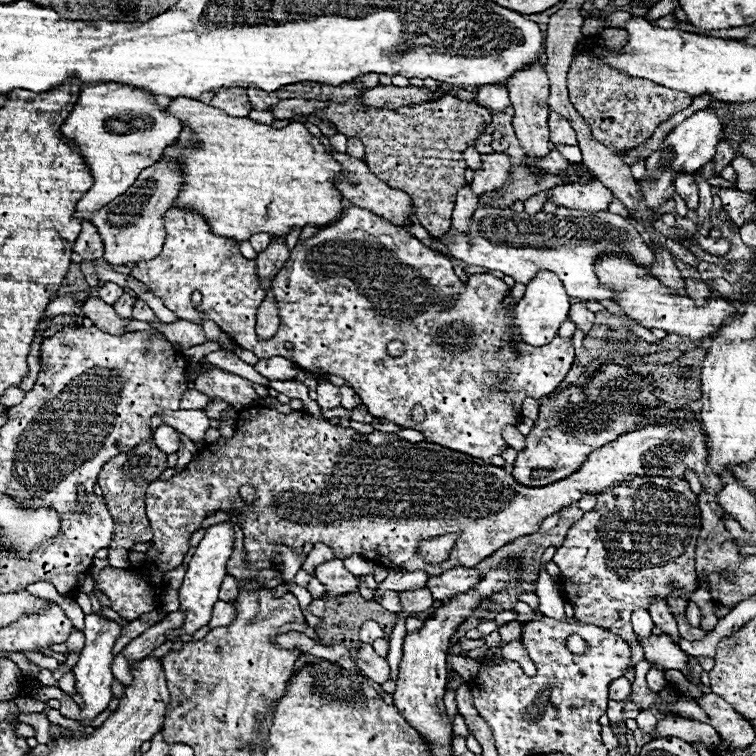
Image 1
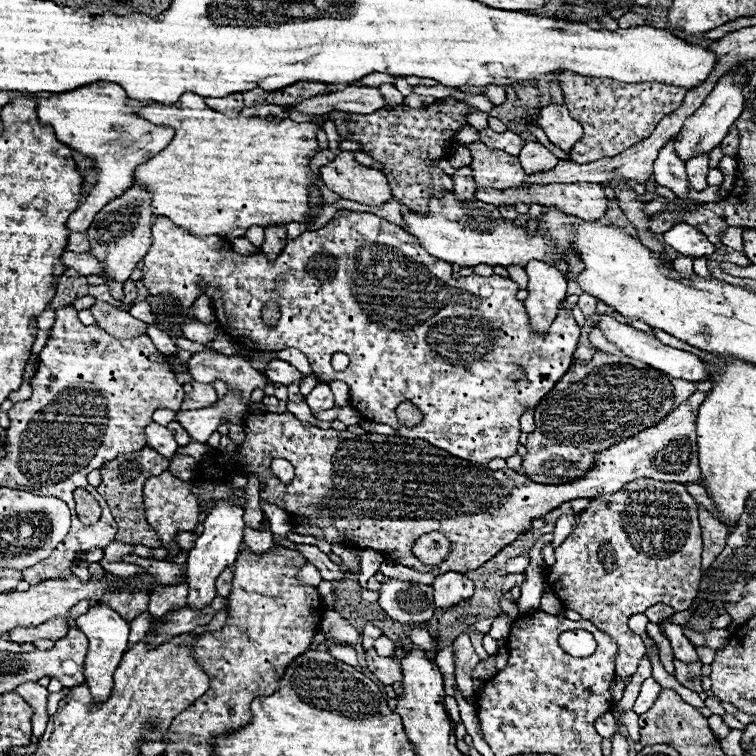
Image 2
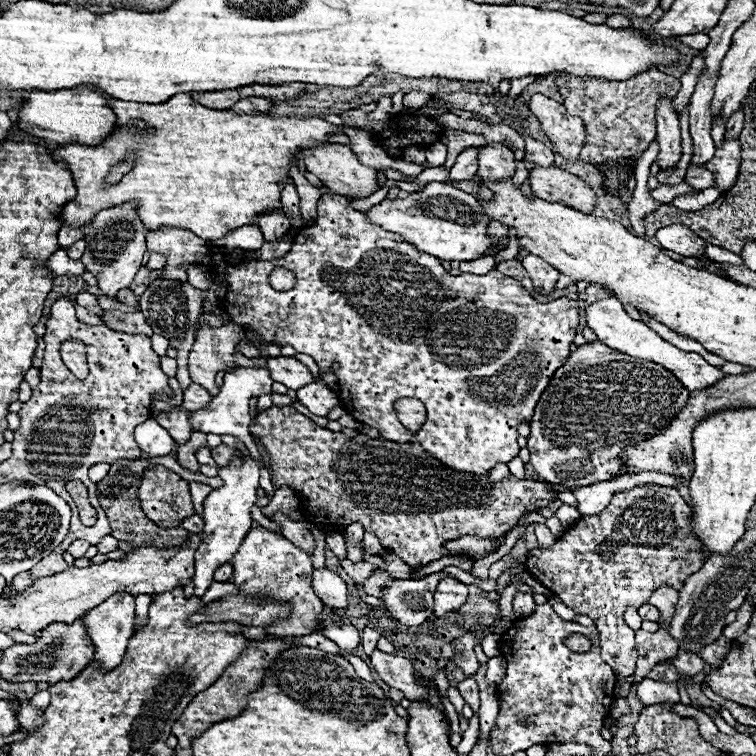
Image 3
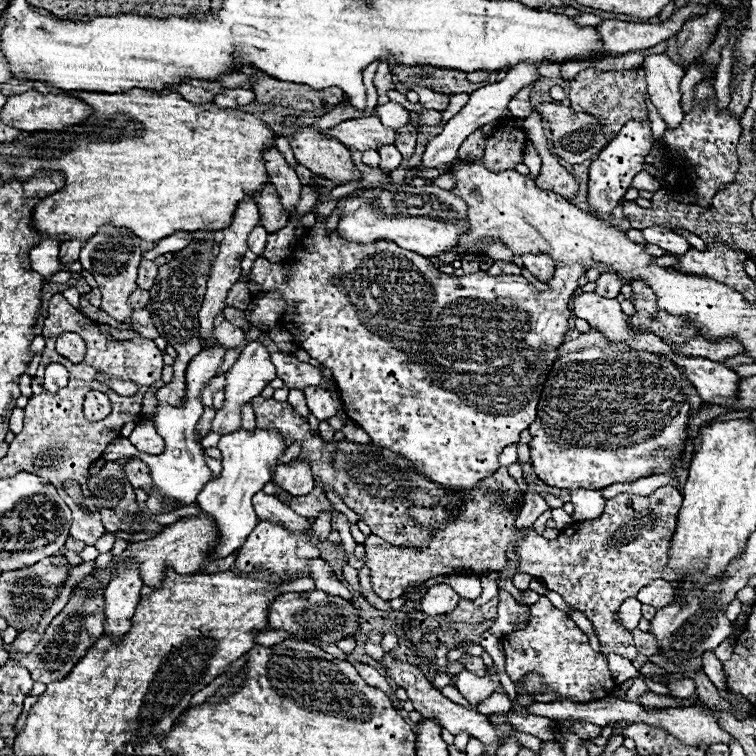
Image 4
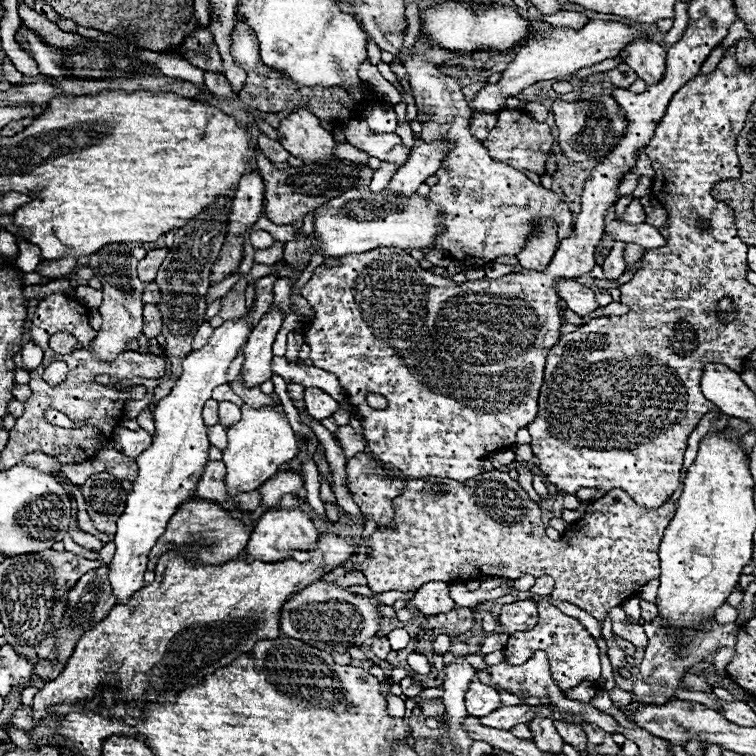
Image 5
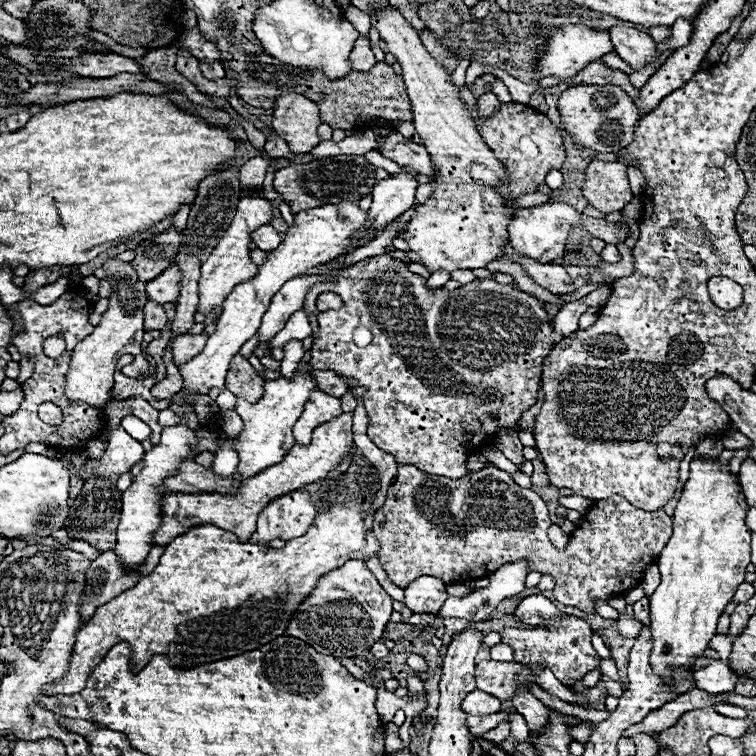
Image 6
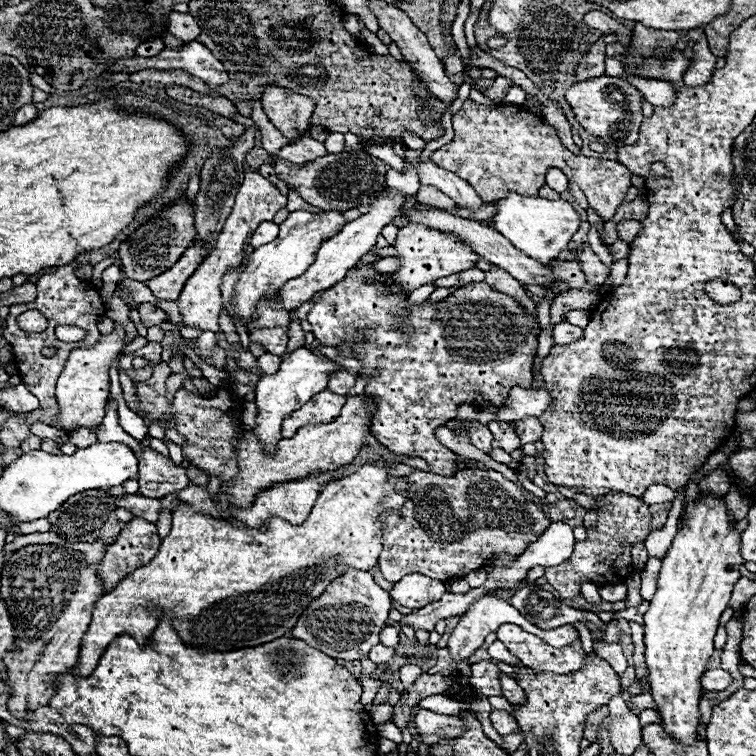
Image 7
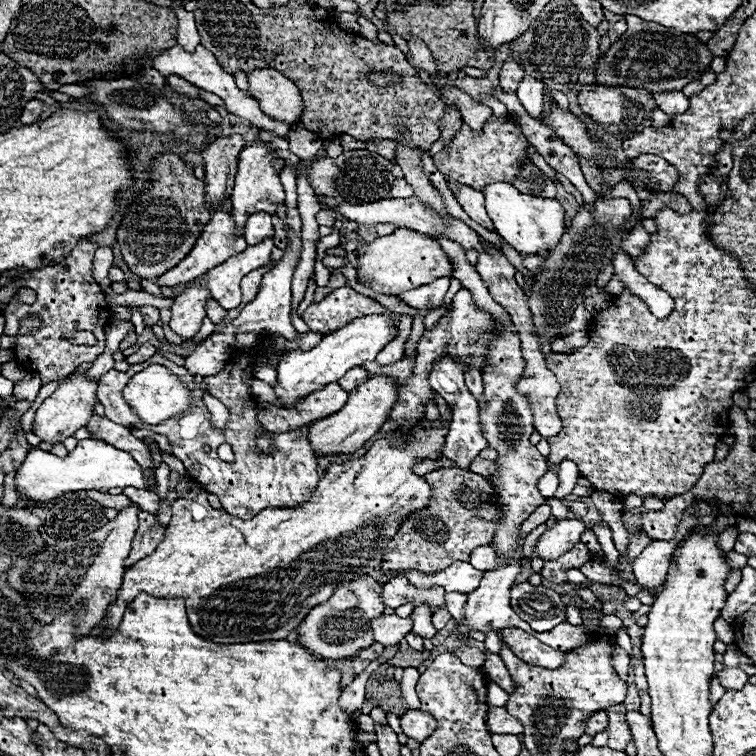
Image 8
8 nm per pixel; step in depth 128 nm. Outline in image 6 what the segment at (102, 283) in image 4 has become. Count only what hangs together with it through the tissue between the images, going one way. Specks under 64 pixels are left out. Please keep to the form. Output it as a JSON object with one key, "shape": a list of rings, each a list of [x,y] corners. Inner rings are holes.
{"shape":[[[126,246],[110,248],[112,252],[102,264],[102,268],[106,270],[106,280],[112,288],[112,296],[108,298],[108,310],[102,314],[102,320],[94,328],[94,332],[74,348],[70,370],[66,376],[66,396],[70,396],[70,400],[86,400],[86,404],[94,404],[94,406],[110,400],[108,392],[114,384],[118,358],[124,354],[132,354],[132,356],[142,354],[140,344],[144,336],[144,306],[148,302],[146,284],[138,280],[138,274],[134,272],[130,262],[116,260],[120,248],[126,250]]]}

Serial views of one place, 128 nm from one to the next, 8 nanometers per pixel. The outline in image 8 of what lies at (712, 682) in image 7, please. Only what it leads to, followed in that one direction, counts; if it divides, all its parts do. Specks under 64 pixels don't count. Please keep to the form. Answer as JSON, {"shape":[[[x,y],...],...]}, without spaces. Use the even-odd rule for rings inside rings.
{"shape":[[[722,668],[720,672],[716,672],[716,678],[718,678],[720,686],[726,690],[744,688],[744,684],[748,682],[748,676],[740,668]]]}

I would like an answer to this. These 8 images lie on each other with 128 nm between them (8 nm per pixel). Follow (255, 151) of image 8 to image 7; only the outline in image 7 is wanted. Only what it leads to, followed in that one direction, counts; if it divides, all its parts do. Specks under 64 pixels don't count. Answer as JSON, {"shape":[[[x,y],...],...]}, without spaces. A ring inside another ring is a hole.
{"shape":[[[248,168],[244,182],[236,194],[236,204],[232,214],[228,216],[224,230],[218,234],[216,240],[216,248],[210,250],[210,254],[202,260],[202,264],[196,268],[194,276],[190,276],[184,284],[184,290],[180,294],[177,303],[182,306],[182,327],[198,328],[202,331],[216,332],[219,346],[226,351],[227,354],[237,353],[240,355],[241,345],[231,345],[223,337],[218,325],[218,318],[222,312],[222,292],[220,292],[220,282],[224,278],[224,274],[230,268],[238,268],[242,266],[242,262],[246,260],[246,252],[244,248],[248,246],[248,236],[250,232],[254,232],[254,228],[258,228],[258,224],[262,224],[262,220],[274,220],[274,214],[286,206],[286,198],[276,190],[276,186],[270,184],[270,180],[266,180],[264,176],[260,176],[256,170]]]}

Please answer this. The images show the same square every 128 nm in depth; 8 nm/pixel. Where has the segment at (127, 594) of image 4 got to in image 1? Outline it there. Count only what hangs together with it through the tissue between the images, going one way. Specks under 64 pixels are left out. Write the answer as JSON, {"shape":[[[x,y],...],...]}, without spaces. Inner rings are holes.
{"shape":[[[88,614],[86,620],[84,620],[84,624],[86,624],[86,630],[84,630],[84,634],[86,634],[86,646],[82,648],[80,660],[76,662],[76,666],[72,668],[72,672],[76,676],[76,694],[80,694],[82,702],[84,702],[84,706],[80,708],[80,720],[78,722],[82,726],[88,726],[90,720],[94,720],[100,712],[104,712],[108,708],[108,702],[112,700],[112,690],[110,690],[112,678],[114,678],[112,670],[110,670],[110,664],[114,660],[112,646],[114,646],[114,642],[120,636],[122,626],[118,626],[112,620],[100,618],[96,614]]]}

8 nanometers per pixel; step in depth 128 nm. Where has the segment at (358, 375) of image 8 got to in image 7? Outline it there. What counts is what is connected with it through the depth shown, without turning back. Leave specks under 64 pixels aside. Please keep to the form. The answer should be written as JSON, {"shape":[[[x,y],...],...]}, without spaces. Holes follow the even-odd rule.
{"shape":[[[332,372],[330,380],[328,380],[328,390],[330,392],[338,392],[338,394],[346,394],[356,382],[356,376],[350,372]]]}

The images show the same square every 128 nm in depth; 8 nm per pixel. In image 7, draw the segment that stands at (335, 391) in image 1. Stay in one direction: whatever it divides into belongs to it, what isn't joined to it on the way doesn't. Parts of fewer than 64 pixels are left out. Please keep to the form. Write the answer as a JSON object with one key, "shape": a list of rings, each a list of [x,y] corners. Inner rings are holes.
{"shape":[[[330,390],[318,392],[312,400],[308,400],[298,412],[294,412],[290,418],[282,424],[282,436],[294,436],[298,428],[306,424],[324,424],[334,418],[338,418],[338,412],[346,404],[346,396],[334,394]]]}

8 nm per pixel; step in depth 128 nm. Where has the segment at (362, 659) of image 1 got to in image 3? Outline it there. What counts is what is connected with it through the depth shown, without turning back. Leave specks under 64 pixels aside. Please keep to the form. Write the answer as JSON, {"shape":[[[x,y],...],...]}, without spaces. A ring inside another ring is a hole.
{"shape":[[[374,650],[370,654],[372,668],[376,674],[392,688],[398,688],[404,692],[408,700],[418,700],[418,698],[428,698],[428,690],[416,684],[416,672],[410,664],[410,660],[396,656],[396,654],[384,654],[380,650]]]}

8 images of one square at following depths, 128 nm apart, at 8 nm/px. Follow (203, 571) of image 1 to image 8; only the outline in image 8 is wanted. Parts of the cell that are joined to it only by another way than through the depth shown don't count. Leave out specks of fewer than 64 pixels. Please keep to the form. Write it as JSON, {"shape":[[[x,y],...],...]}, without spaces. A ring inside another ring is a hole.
{"shape":[[[364,316],[358,320],[352,320],[346,328],[340,328],[338,332],[332,332],[322,338],[322,342],[312,350],[290,350],[286,352],[278,362],[278,384],[274,384],[274,392],[280,404],[294,406],[298,398],[306,398],[308,394],[318,392],[322,386],[336,382],[346,374],[346,370],[360,366],[366,360],[374,360],[376,354],[394,340],[392,328],[398,324],[398,316]]]}

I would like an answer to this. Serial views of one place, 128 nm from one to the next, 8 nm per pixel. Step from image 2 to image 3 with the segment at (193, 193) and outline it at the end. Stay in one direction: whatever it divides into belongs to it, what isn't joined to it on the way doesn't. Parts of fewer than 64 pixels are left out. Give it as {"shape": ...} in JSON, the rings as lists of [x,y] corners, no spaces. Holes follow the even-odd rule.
{"shape":[[[180,92],[172,96],[164,104],[138,104],[138,102],[124,102],[112,98],[110,102],[116,118],[118,128],[112,136],[106,138],[100,146],[82,146],[82,144],[68,144],[54,150],[54,158],[66,160],[70,164],[74,182],[76,182],[76,198],[68,202],[62,210],[62,222],[66,226],[78,228],[88,226],[90,220],[102,210],[110,206],[118,206],[130,200],[138,200],[138,216],[146,230],[154,230],[160,226],[174,226],[192,230],[196,236],[204,240],[220,240],[228,236],[232,230],[254,224],[262,212],[284,210],[280,202],[282,186],[294,182],[290,176],[290,166],[300,148],[310,148],[320,142],[326,142],[332,134],[340,132],[340,126],[334,126],[322,118],[274,118],[266,114],[252,114],[252,116],[238,116],[232,110],[210,110],[200,106],[188,92]],[[134,152],[138,156],[130,174],[126,174],[118,184],[104,188],[104,178],[110,168],[124,160],[126,154]]]}

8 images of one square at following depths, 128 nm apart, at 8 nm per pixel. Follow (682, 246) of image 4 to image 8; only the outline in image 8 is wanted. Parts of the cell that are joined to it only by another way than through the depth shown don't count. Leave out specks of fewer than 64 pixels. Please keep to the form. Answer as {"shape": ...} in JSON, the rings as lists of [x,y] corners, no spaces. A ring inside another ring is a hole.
{"shape":[[[494,182],[488,184],[482,194],[486,196],[486,210],[496,228],[496,232],[520,254],[524,256],[544,256],[562,238],[566,230],[566,212],[556,198],[542,198],[518,192],[512,184]]]}

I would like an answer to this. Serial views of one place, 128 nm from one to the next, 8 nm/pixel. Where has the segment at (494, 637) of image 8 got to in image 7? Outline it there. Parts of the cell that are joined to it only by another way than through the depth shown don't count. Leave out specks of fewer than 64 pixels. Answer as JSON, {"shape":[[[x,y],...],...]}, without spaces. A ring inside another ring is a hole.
{"shape":[[[496,640],[496,642],[488,648],[488,652],[490,652],[490,656],[492,656],[494,660],[498,660],[498,662],[506,662],[506,664],[510,664],[510,666],[522,666],[520,660],[518,660],[500,640]]]}

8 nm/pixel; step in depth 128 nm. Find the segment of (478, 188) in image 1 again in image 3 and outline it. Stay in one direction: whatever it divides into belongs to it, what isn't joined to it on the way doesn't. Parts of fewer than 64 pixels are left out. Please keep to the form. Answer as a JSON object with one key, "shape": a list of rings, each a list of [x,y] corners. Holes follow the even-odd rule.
{"shape":[[[486,144],[478,148],[478,176],[484,182],[510,180],[516,172],[516,158],[504,144]]]}

